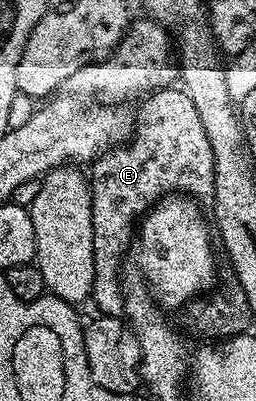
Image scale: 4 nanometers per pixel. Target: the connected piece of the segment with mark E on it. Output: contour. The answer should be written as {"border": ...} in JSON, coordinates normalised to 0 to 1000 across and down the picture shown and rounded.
{"border":[[[707,217],[605,222],[563,249],[516,292],[523,344],[496,362],[465,357],[418,372],[344,421],[367,579],[359,753],[398,786],[480,778],[469,673],[555,544],[637,491],[723,486],[742,496],[820,496],[836,486],[828,362],[727,224]]]}

